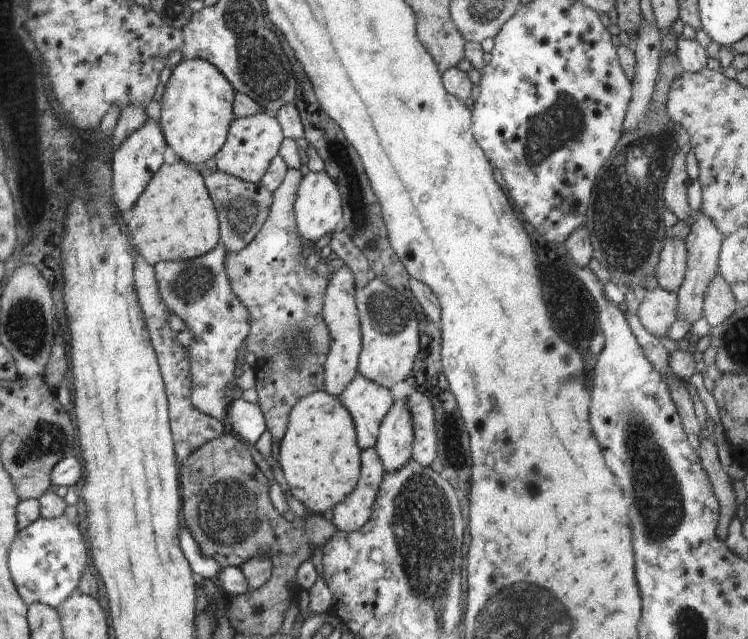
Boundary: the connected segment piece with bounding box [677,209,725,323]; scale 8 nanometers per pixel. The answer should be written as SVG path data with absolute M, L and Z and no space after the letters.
M701 209L693 214L693 219L694 222L690 226L690 233L685 239L688 258L686 277L683 280L682 288L677 292L679 295L680 318L688 320L691 323L696 323L703 317L703 299L704 294L706 294L706 288L710 286L714 276L719 274L717 270L719 252L725 237L716 228L716 224Z

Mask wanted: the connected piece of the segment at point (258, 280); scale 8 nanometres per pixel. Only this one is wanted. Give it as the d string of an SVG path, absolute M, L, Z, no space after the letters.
M288 168L284 180L273 193L272 205L268 219L264 222L260 232L250 244L240 252L228 251L227 268L231 276L232 290L244 302L244 306L251 311L251 332L245 343L248 352L254 353L257 358L256 392L258 392L257 406L265 419L266 429L272 436L272 443L281 444L286 436L289 415L294 404L300 398L316 391L324 391L324 378L322 366L328 356L330 336L323 318L324 294L330 282L330 275L319 276L315 270L310 270L304 264L300 238L296 232L295 202L299 196L299 188L304 176L300 170Z

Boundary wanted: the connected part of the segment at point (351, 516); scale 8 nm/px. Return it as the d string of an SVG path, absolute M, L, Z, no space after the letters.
M375 448L364 450L364 474L360 474L354 491L328 515L339 531L360 530L371 521L372 506L385 474Z

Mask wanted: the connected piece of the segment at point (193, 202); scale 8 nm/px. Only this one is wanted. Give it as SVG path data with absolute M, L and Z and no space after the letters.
M174 162L160 166L158 172L147 184L145 193L140 194L134 208L123 214L124 223L128 233L132 236L132 243L141 256L152 265L160 262L178 261L192 258L199 258L215 249L220 244L219 214L216 211L215 203L212 202L211 194L207 190L206 180L195 169L186 163Z

